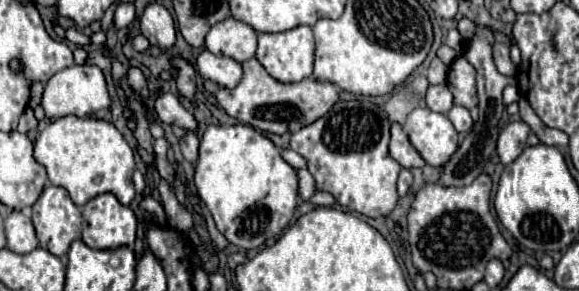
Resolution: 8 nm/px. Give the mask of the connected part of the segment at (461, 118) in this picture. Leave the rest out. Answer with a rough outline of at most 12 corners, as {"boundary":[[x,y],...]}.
{"boundary":[[460,105],[450,109],[448,119],[456,131],[468,133],[474,125],[470,111]]}

